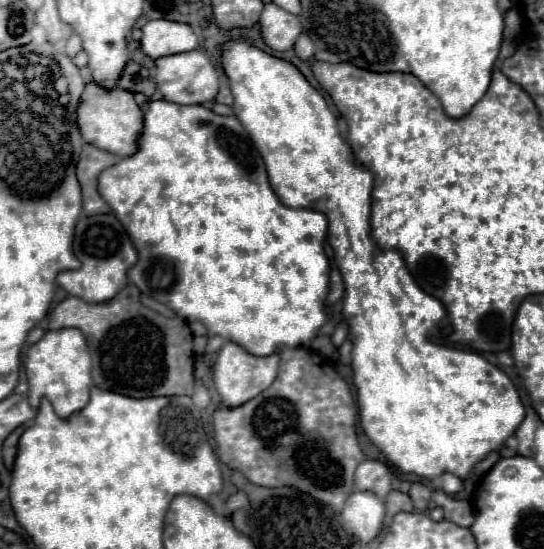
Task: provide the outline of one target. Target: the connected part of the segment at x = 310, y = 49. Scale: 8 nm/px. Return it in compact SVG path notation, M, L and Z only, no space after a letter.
M302 34L302 36L296 40L294 50L296 50L296 54L298 54L302 60L310 60L310 58L314 56L314 52L316 52L314 42L312 42L312 40L310 40L306 34Z

